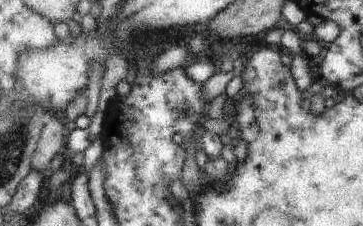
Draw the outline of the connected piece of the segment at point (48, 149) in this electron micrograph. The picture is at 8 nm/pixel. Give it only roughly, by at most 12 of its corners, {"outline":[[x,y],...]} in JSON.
{"outline":[[53,116],[43,128],[31,167],[49,173],[49,163],[67,148],[69,133]]}

